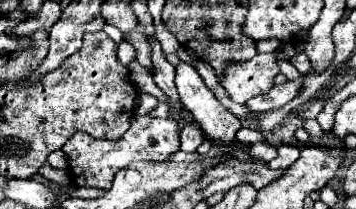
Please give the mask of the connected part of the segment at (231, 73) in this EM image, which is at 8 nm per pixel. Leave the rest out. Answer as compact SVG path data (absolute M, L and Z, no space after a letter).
M259 53L253 59L225 69L223 87L235 103L247 103L255 95L263 95L273 87L273 79L279 73L273 53Z

